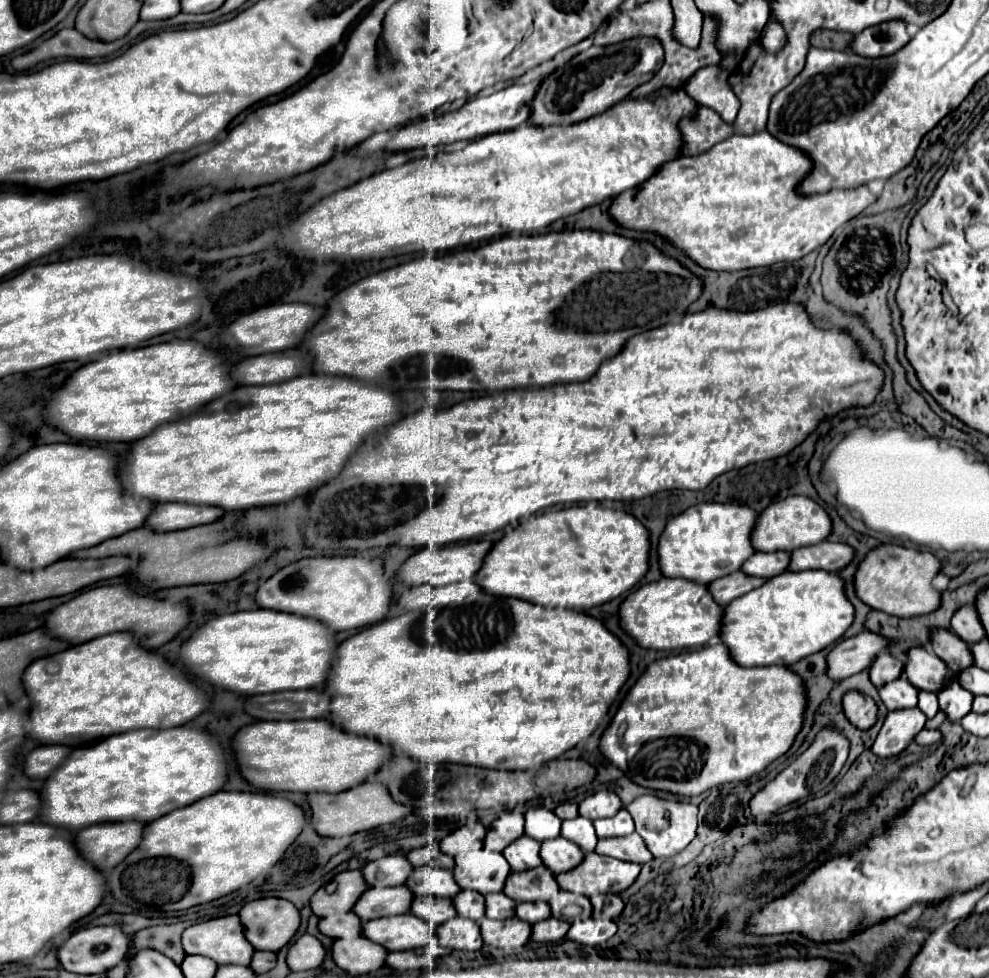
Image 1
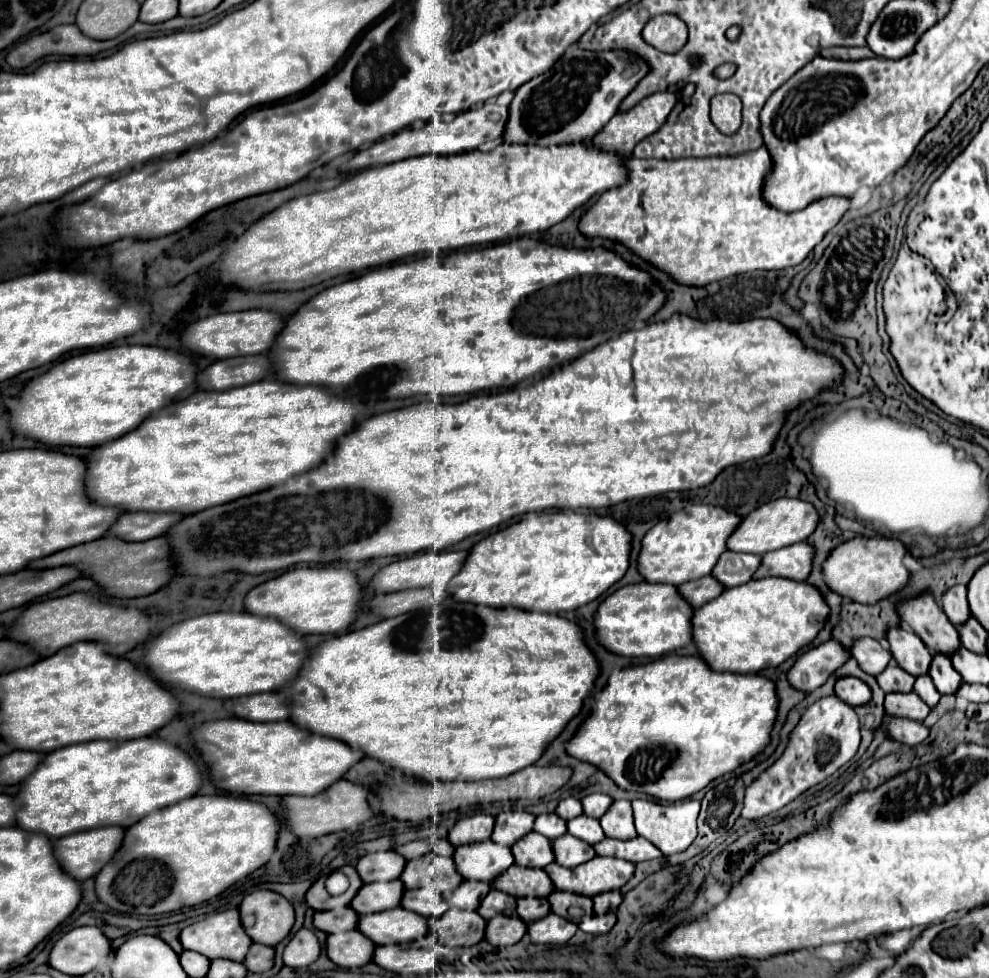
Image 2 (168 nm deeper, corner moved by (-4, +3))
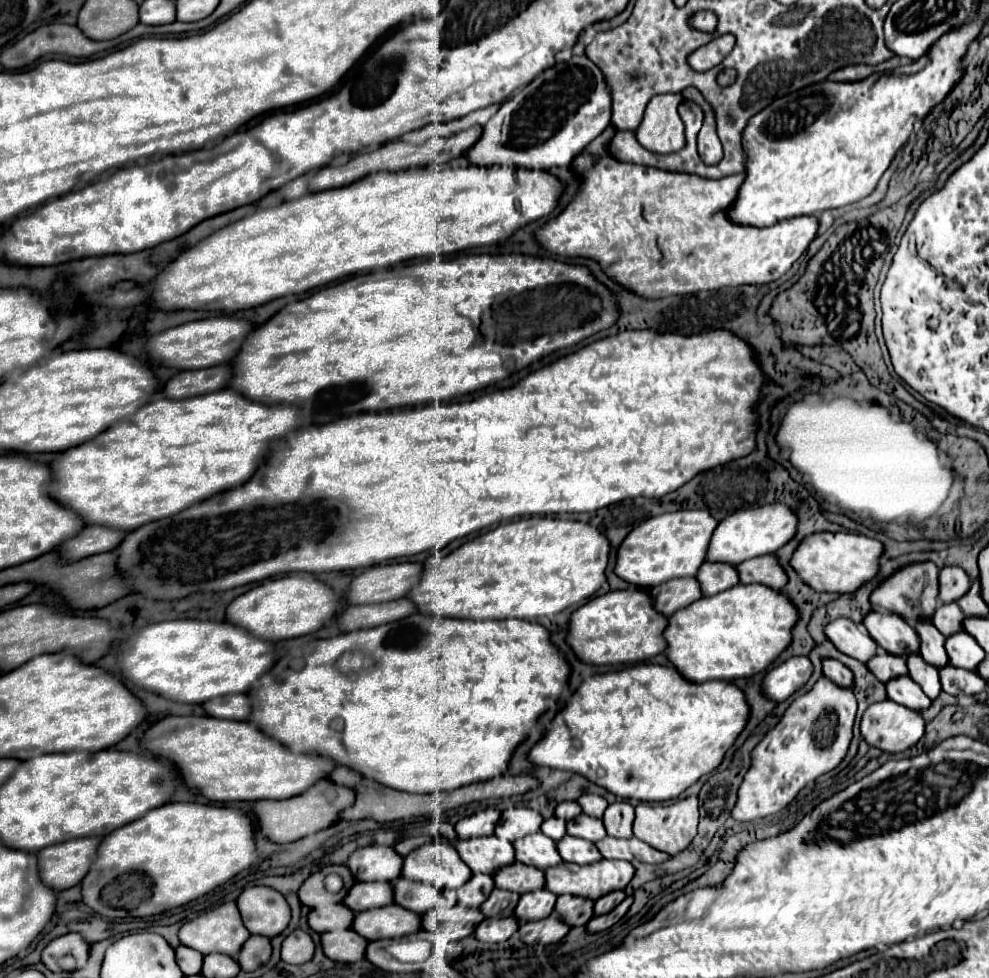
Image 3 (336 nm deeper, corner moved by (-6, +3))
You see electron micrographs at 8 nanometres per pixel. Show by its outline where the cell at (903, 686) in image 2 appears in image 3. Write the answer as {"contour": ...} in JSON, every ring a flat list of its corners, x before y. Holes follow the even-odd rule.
{"contour":[[878,651,868,663,866,667,882,681,890,681,894,677,900,677,900,675,908,675,908,667,906,667,906,657,898,657,898,655,892,655,892,653,886,653,886,651]]}

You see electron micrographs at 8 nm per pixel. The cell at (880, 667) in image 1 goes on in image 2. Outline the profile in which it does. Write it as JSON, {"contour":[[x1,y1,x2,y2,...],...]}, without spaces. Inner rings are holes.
{"contour":[[860,639,852,645,852,657,858,661,858,665,870,673,870,675,880,675,880,671,884,671,890,663,894,663,890,649,882,647,878,641,874,639]]}

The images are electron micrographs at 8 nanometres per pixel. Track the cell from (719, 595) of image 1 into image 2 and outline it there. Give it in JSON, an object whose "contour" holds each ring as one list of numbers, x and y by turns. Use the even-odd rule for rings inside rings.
{"contour":[[712,575,708,577,702,577,700,581,688,581,684,585,678,587,678,591,684,595,684,599,692,601,692,607,702,607,706,605,708,601,720,597,720,593,726,591,724,585,720,585,720,581]]}

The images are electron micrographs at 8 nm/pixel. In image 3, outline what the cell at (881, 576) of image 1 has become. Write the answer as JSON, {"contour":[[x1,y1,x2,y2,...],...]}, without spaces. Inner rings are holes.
{"contour":[[838,531,838,533,812,533,806,535,796,551,792,553,790,565,794,571,816,591,828,591,828,593,852,593,856,591,864,581,876,575,878,571,878,557,882,555,882,543,858,533]]}

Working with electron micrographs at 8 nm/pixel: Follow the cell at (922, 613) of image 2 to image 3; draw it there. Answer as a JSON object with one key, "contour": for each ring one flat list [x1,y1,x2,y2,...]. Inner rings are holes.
{"contour":[[932,561,912,563,912,565,906,565,898,571,894,571,870,593,872,609,898,613,910,625,914,625,918,621,918,617,932,617,936,611,936,603,938,603,936,599,938,599,938,567]]}

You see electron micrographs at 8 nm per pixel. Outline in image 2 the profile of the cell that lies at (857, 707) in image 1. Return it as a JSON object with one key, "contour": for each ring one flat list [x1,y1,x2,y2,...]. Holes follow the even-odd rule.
{"contour":[[842,677,836,683,836,695,852,707,868,705,868,701,872,699,872,691,868,689,868,685,856,677]]}

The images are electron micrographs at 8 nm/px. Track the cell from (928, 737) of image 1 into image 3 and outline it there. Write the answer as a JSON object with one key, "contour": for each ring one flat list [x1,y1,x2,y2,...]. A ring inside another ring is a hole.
{"contour":[[886,699,866,709,860,721,860,733,868,745,888,753,900,753,920,741,924,719,918,711]]}

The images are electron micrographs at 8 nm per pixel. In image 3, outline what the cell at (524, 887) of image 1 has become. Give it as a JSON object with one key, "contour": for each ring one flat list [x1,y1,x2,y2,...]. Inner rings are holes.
{"contour":[[516,861,512,865,498,869,498,873,494,873,494,883,498,889,506,889,506,891,514,891,522,895,528,891,542,889,544,873,540,869,534,869,530,865,522,865]]}

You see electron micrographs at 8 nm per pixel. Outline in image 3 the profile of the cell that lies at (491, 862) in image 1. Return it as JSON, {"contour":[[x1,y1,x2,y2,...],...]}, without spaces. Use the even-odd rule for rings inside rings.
{"contour":[[496,835,458,841,456,849,458,849,462,861,474,873,494,875,500,867,514,863,514,847,512,847,512,843,502,841]]}

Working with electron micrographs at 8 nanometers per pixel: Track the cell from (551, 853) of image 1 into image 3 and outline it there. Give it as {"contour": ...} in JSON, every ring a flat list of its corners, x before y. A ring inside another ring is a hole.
{"contour":[[566,835,556,845,558,845,558,851,560,851,562,859,570,861,570,863,588,865,592,859,596,859,596,861,602,859,598,847,594,843,590,843,590,841,586,841,586,839,578,839,578,837]]}

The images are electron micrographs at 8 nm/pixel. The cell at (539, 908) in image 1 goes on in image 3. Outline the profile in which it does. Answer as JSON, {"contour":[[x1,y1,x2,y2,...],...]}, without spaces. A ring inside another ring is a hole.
{"contour":[[548,889,530,891,530,893,520,897,520,901,516,905,516,917,520,923,544,919,552,913,554,903,556,903,556,895,550,893]]}

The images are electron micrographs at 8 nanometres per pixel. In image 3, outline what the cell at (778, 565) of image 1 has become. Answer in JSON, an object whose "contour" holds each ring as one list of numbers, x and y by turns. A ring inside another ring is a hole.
{"contour":[[704,563,702,569,698,571,696,579,702,585,702,593,706,597,722,593,740,583,736,567,726,565,726,563]]}

